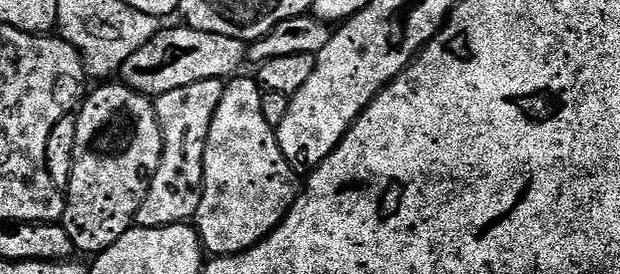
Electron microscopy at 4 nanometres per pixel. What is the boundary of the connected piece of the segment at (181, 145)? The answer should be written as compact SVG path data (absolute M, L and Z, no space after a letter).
M205 80L204 82L192 82L192 86L180 86L180 90L168 90L168 94L154 100L154 109L162 131L162 157L150 183L148 194L135 216L134 224L137 227L163 228L193 221L194 216L198 213L204 186L204 146L208 142L208 130L212 126L216 106L220 106L220 98L224 98L225 93L226 84L223 81Z

